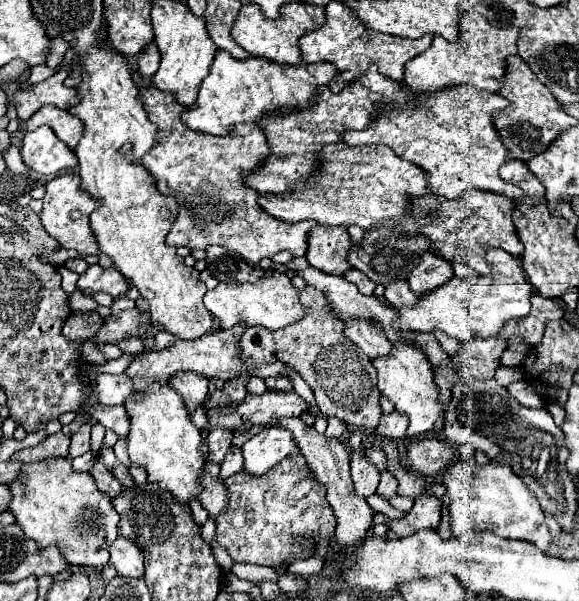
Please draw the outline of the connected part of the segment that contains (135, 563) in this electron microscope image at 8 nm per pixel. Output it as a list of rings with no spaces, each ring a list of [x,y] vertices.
[[[117,537],[117,541],[113,541],[113,545],[109,545],[109,565],[113,565],[117,569],[117,575],[121,577],[143,577],[145,567],[143,567],[143,553],[141,549],[125,539],[125,537]]]

